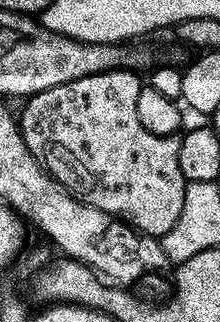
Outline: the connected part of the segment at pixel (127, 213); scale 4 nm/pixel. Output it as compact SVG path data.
M101 72L76 82L64 82L29 97L20 114L22 137L42 167L53 180L59 180L81 204L96 206L104 214L112 214L131 224L147 236L163 237L176 226L184 206L188 181L180 174L180 139L173 136L151 136L136 114L136 98L144 87L139 73Z

